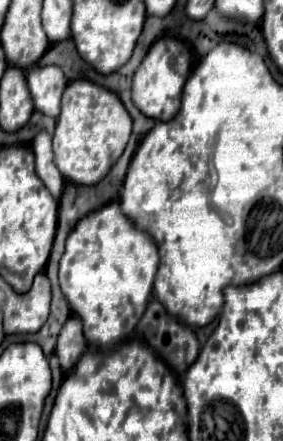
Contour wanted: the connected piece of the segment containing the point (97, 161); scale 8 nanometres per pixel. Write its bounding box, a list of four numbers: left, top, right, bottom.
[53,80,133,184]

